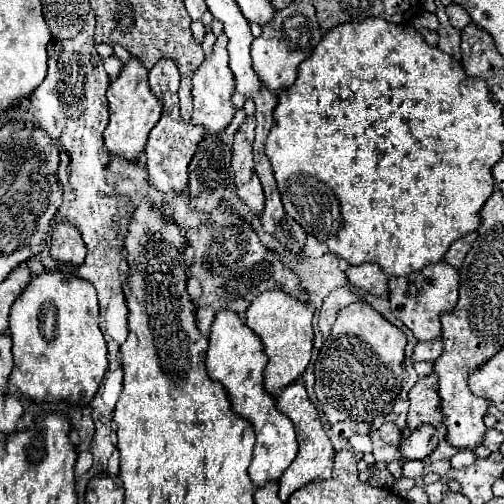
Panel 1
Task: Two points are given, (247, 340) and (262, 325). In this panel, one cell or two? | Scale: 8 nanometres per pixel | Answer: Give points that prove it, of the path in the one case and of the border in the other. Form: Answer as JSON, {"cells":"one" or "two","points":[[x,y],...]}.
{"cells":"two","points":[[243,316],[245,323],[261,338],[264,352],[269,356],[269,362],[264,370],[264,386],[275,397]]}

